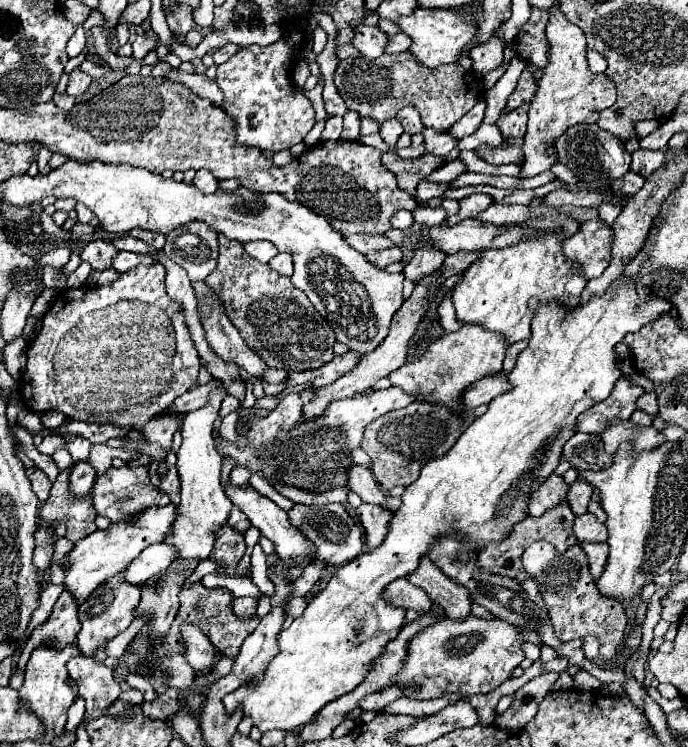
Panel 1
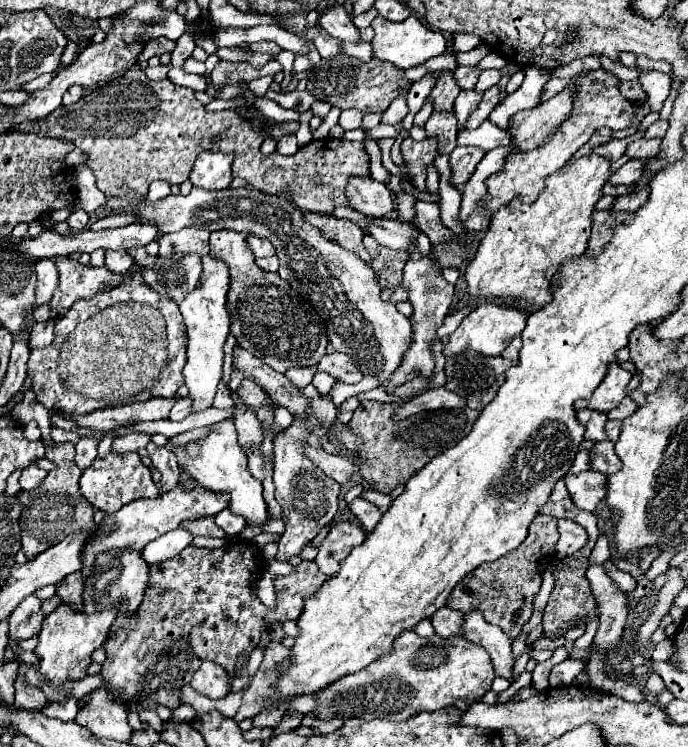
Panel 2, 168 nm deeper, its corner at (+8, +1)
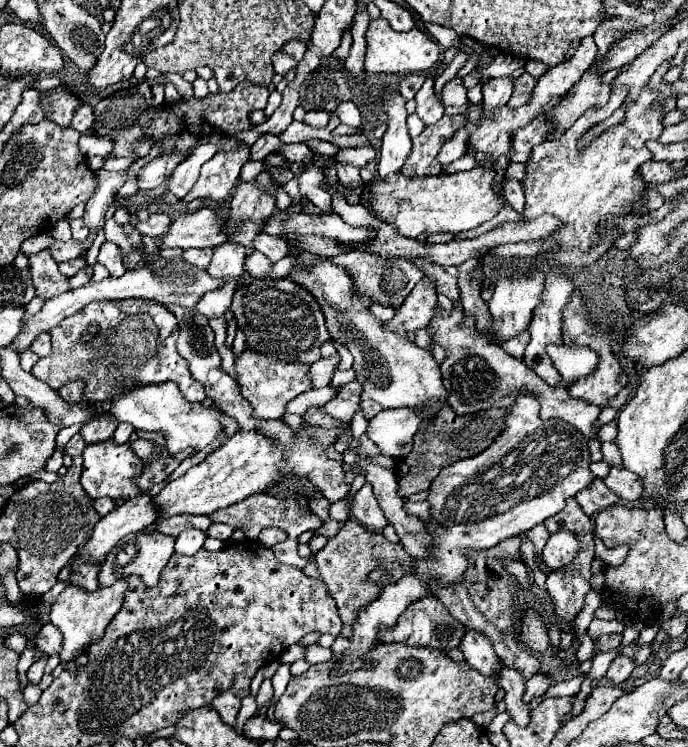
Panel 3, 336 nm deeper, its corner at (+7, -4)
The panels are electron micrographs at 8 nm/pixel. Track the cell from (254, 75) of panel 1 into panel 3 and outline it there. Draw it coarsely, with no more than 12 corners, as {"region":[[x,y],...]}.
{"region":[[275,52],[273,68],[275,74],[285,76],[297,62],[289,56]]}

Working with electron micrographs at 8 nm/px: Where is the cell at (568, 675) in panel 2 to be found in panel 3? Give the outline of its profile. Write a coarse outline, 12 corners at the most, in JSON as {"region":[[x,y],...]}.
{"region":[[549,674],[531,676],[527,680],[523,702],[543,696],[551,684]]}

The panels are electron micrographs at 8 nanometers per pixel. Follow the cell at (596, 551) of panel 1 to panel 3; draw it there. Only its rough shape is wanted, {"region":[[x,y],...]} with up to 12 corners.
{"region":[[623,654],[613,658],[607,678],[617,686],[629,678],[633,660]]}

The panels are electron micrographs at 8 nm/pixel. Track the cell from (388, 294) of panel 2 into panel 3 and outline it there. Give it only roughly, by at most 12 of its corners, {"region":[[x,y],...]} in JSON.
{"region":[[373,304],[373,312],[379,320],[389,322],[395,308]]}

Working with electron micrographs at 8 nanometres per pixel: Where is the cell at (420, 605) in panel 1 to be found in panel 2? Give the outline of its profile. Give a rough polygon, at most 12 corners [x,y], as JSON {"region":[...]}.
{"region":[[442,607],[432,615],[436,635],[464,635],[464,615]]}

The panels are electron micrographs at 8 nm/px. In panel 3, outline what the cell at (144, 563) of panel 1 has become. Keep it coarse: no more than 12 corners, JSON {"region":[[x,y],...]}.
{"region":[[191,528],[175,538],[175,552],[195,556],[205,534]]}

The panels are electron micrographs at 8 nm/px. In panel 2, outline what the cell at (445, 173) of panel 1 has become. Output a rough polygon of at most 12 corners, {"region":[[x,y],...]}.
{"region":[[456,147],[450,155],[450,183],[462,189],[486,151]]}

